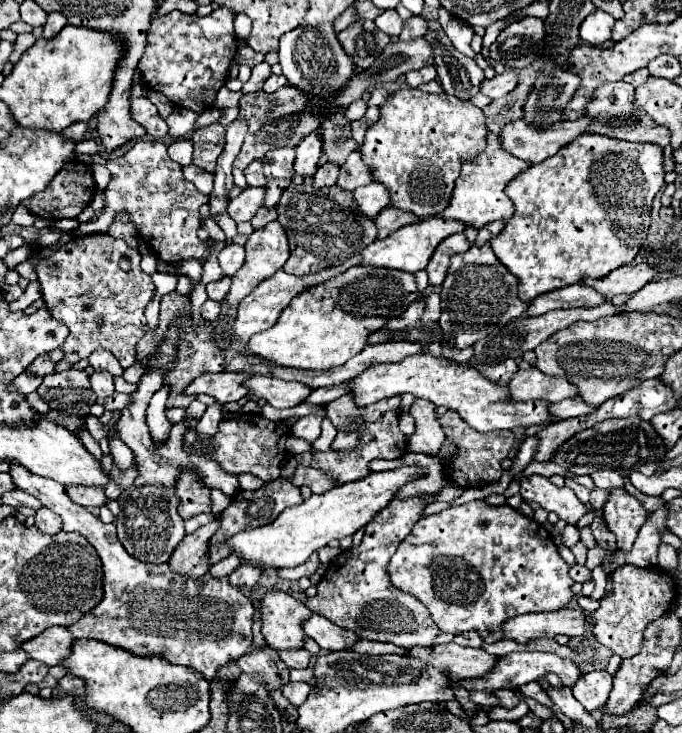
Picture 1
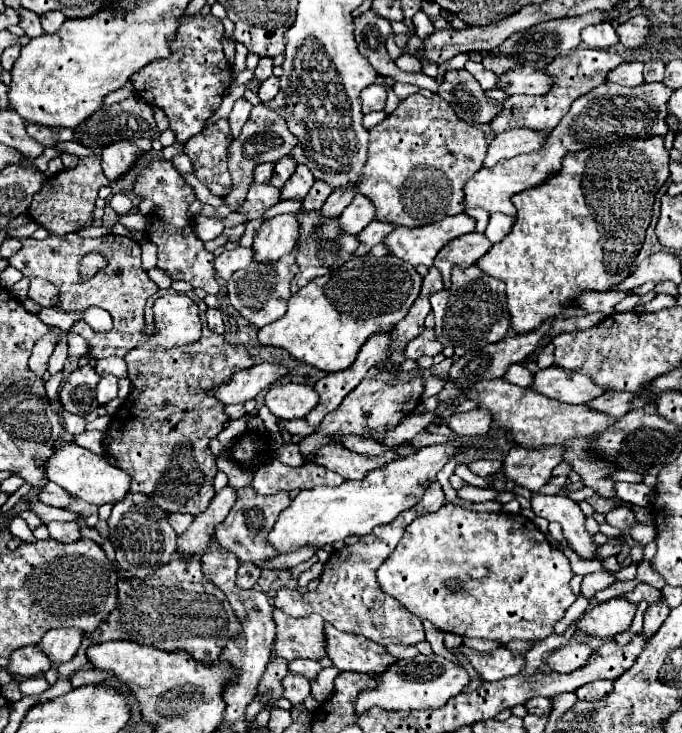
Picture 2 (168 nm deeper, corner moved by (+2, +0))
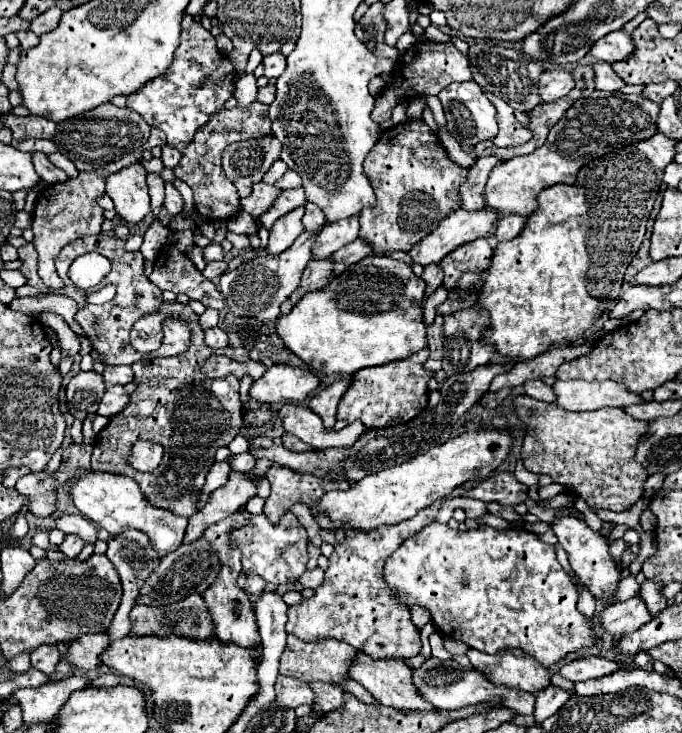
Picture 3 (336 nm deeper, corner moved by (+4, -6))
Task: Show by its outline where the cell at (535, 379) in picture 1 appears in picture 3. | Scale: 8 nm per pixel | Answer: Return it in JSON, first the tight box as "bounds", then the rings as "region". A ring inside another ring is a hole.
{"bounds":[556,380,644,410],"region":[[[556,380],[556,404],[564,410],[600,410],[600,408],[626,408],[644,402],[640,394],[630,392],[618,382],[582,382],[582,380]]]}

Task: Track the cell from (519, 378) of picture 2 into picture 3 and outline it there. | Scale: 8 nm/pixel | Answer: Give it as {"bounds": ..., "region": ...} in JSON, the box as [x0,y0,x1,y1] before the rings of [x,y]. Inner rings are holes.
{"bounds":[524,380,556,402],"region":[[[528,380],[524,384],[524,390],[528,396],[536,398],[536,400],[542,400],[542,402],[556,402],[556,396],[554,396],[554,390],[550,386],[546,386],[542,380]]]}

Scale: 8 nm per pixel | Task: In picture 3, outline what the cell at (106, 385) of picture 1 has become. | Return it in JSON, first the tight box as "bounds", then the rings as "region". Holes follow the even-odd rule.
{"bounds":[98,386,130,416],"region":[[[112,386],[106,390],[102,402],[100,402],[100,408],[98,408],[98,414],[102,416],[118,416],[126,410],[126,406],[130,404],[130,394],[124,390],[124,386]]]}

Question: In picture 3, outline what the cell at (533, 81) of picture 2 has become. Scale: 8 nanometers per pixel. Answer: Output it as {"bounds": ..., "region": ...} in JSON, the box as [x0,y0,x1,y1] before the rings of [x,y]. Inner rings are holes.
{"bounds":[540,68,574,102],"region":[[[554,68],[554,70],[546,70],[540,76],[540,96],[544,102],[554,102],[560,100],[562,96],[566,96],[570,90],[574,88],[574,78],[570,72]]]}

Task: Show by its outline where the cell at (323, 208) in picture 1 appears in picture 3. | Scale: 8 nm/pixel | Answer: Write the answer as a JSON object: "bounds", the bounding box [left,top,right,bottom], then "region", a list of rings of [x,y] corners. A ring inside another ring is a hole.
{"bounds":[280,260,332,316],"region":[[[312,260],[312,262],[308,262],[306,272],[302,274],[300,286],[298,286],[298,288],[292,292],[292,296],[280,306],[280,314],[286,316],[286,314],[296,306],[296,302],[298,302],[304,294],[326,288],[326,284],[328,284],[330,280],[332,280],[332,264],[330,264],[330,260]]]}

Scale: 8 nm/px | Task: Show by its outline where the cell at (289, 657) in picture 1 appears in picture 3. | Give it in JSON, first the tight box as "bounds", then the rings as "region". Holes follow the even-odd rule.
{"bounds":[310,684,344,714],"region":[[[310,684],[310,688],[316,694],[316,704],[314,712],[326,714],[332,710],[342,710],[344,708],[344,692],[340,688],[334,688],[332,684]]]}

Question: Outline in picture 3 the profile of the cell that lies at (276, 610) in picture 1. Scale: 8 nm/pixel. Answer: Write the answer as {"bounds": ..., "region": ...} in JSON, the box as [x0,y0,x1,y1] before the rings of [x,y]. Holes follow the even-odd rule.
{"bounds":[280,636,356,686],"region":[[[288,636],[286,650],[280,658],[280,674],[292,676],[292,678],[306,682],[306,684],[326,682],[326,684],[342,686],[342,682],[350,678],[348,670],[354,660],[356,660],[356,648],[352,648],[344,642],[338,642],[332,638],[320,640],[320,642],[304,642],[304,640],[298,640],[296,636]]]}

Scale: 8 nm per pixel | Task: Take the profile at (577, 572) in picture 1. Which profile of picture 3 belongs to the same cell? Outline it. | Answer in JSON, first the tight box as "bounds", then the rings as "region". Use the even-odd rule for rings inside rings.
{"bounds":[614,574,640,602],"region":[[[628,574],[626,578],[620,580],[618,584],[618,592],[614,596],[614,602],[620,602],[620,600],[628,600],[632,596],[638,596],[638,590],[640,590],[640,584],[636,582],[636,578],[632,574]]]}

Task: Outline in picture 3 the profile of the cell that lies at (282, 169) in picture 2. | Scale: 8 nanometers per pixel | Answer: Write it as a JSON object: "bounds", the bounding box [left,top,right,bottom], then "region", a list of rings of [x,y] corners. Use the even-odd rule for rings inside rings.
{"bounds":[276,170,302,190],"region":[[[288,170],[288,172],[276,182],[276,186],[282,188],[282,190],[288,190],[288,188],[300,188],[300,186],[302,186],[302,180],[300,180],[300,176],[298,176],[294,170]]]}

